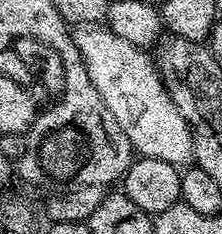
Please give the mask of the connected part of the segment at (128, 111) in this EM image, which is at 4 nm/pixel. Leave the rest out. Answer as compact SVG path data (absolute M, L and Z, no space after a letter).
M102 25L79 28L73 36L92 87L100 91L100 99L104 99L116 123L120 123L120 131L128 135L135 154L164 159L164 163L179 167L189 166L194 161L194 138L184 115L172 103L172 95L162 86L162 77L151 54Z

